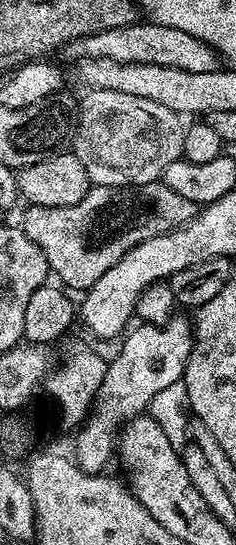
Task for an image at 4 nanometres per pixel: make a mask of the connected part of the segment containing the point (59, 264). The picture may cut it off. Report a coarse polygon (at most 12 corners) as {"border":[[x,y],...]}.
{"border":[[162,181],[28,205],[23,233],[85,292],[196,203]]}

